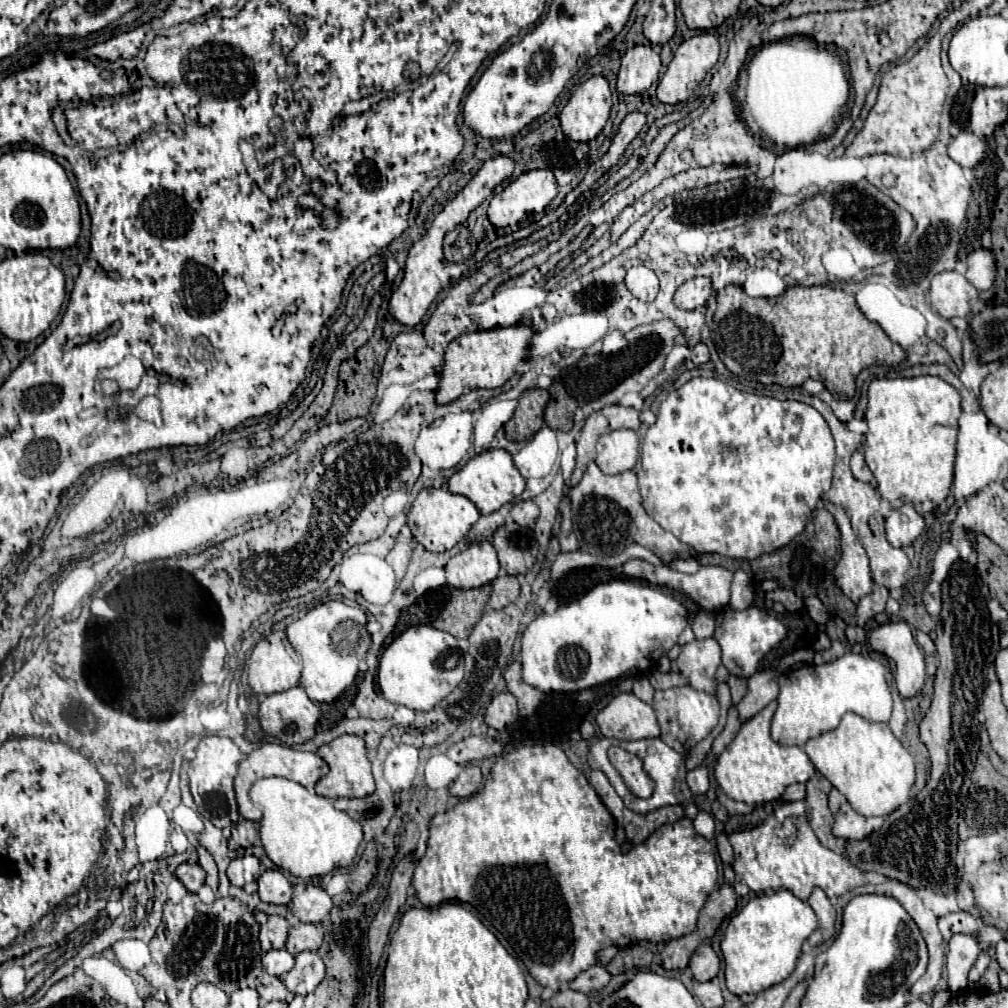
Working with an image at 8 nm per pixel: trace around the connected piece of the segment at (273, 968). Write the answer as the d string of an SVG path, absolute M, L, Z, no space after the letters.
M273 949L263 955L263 967L269 975L281 977L289 973L293 965L295 965L295 957L287 949Z

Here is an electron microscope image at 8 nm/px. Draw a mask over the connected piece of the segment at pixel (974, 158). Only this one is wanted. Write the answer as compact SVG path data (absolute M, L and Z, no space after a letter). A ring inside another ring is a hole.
M961 131L951 139L947 153L961 167L975 167L985 155L985 143L975 133Z

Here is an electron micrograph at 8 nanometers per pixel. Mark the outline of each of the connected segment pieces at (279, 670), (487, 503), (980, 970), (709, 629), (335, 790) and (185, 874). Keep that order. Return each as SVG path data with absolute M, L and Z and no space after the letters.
M285 631L263 637L249 659L249 687L255 693L279 693L295 687L301 677L301 657L291 647Z
M487 449L487 451L483 451L475 457L471 457L465 467L455 471L449 477L447 487L449 487L451 493L463 495L469 501L473 501L475 507L479 509L479 513L487 515L487 513L493 513L493 511L501 509L505 503L513 501L513 497L521 495L523 489L525 489L525 479L515 469L515 465L511 461L511 455L505 449Z
M981 949L979 957L977 957L975 965L973 965L973 971L969 973L969 981L977 981L977 979L979 979L979 977L985 973L985 969L987 969L989 961L991 961L991 957L987 955L987 951L985 951L985 949Z
M699 611L699 613L691 619L691 629L693 629L693 633L695 633L697 639L711 637L711 635L713 635L713 627L715 627L713 615L707 613L707 611Z
M341 735L335 741L319 747L319 757L329 765L329 773L317 781L315 793L327 799L337 797L367 797L375 791L375 781L371 775L371 765L367 761L367 751L361 737L355 735Z
M181 863L175 871L177 879L191 891L191 893L197 893L197 889L205 883L205 871L201 865L191 865L191 863Z

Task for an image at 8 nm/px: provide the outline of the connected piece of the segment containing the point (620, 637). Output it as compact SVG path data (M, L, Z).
M635 579L599 583L587 595L559 607L553 615L535 617L521 637L523 681L541 691L581 691L611 681L629 669L647 671L677 643L677 637L689 623L687 609L671 595L647 587Z

